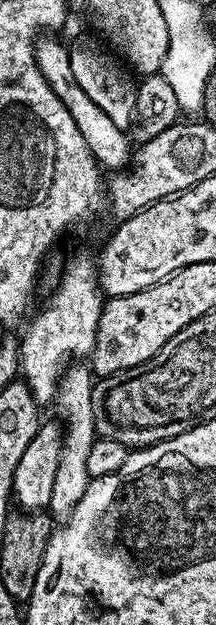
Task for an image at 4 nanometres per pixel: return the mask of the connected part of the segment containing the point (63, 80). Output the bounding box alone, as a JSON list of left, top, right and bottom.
[34,37,132,171]

